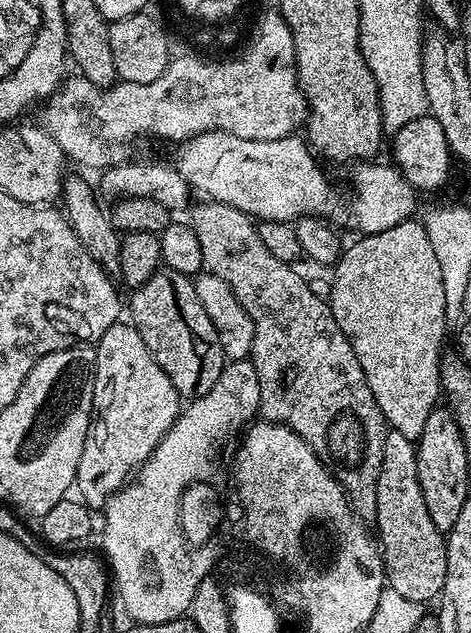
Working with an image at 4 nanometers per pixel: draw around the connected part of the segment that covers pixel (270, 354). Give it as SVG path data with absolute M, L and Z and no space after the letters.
M208 199L207 204L196 203L190 209L189 223L201 245L201 258L206 271L212 272L241 302L245 314L253 318L253 346L250 362L257 370L257 382L261 386L259 416L268 424L284 424L292 428L317 454L317 458L331 471L331 476L347 495L351 509L360 521L371 522L377 510L377 474L381 470L381 450L389 431L386 420L369 390L365 370L349 346L349 338L337 326L331 305L323 300L298 276L292 265L280 262L269 254L265 242L261 242L256 221L233 206Z

